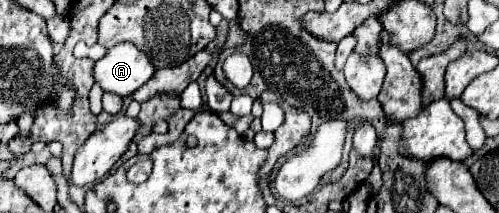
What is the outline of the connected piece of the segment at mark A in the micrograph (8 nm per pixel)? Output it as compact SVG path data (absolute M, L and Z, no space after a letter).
M119 43L107 51L107 55L95 63L97 83L111 93L129 97L141 85L145 85L157 69L133 43Z

